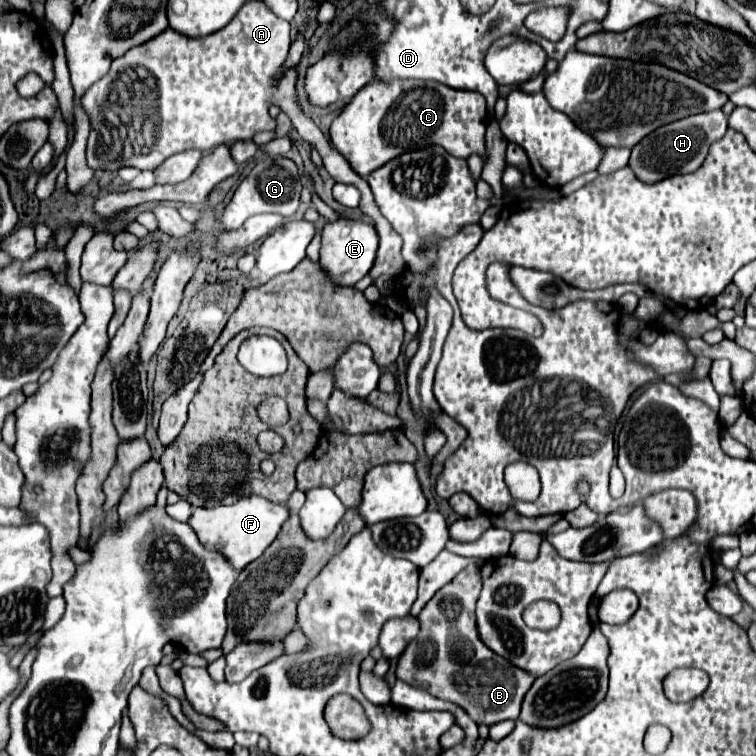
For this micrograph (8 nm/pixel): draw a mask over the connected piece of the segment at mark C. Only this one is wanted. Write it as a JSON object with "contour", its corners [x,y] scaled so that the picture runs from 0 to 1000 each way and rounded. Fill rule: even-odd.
{"contour":[[[493,104],[440,160],[438,192],[459,210],[475,234],[485,237],[491,226],[501,224],[520,208],[562,192],[583,192],[591,202],[612,210],[623,202],[636,202],[642,208],[639,181],[644,157],[642,131],[631,120],[597,118],[575,107],[522,104],[517,110],[507,110]]]}

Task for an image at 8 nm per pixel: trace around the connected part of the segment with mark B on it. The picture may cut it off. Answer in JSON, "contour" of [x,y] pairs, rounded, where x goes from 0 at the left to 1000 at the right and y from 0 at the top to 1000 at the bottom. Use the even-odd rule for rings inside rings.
{"contour":[[[618,750],[554,811],[554,840],[538,853],[525,877],[525,898],[560,909],[581,925],[610,933],[628,956],[652,959],[668,951],[684,951],[692,919],[708,896],[671,872],[655,866],[634,845],[628,827],[628,798],[636,782],[636,761],[631,750]]]}

